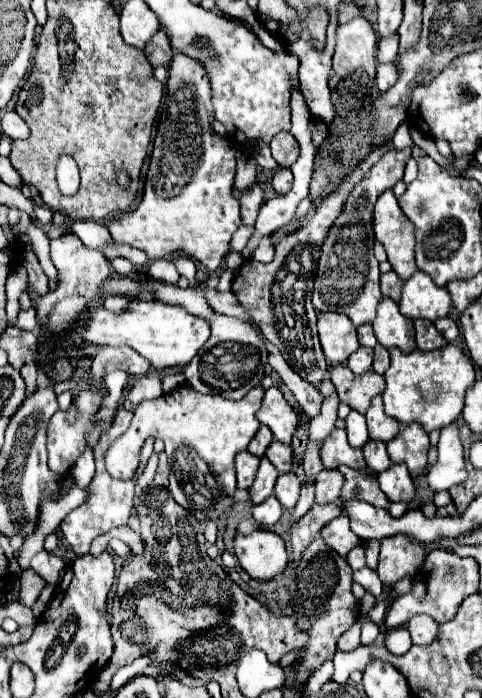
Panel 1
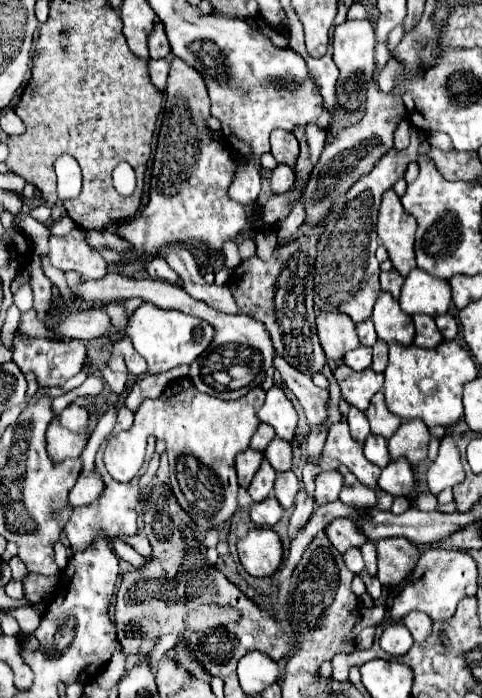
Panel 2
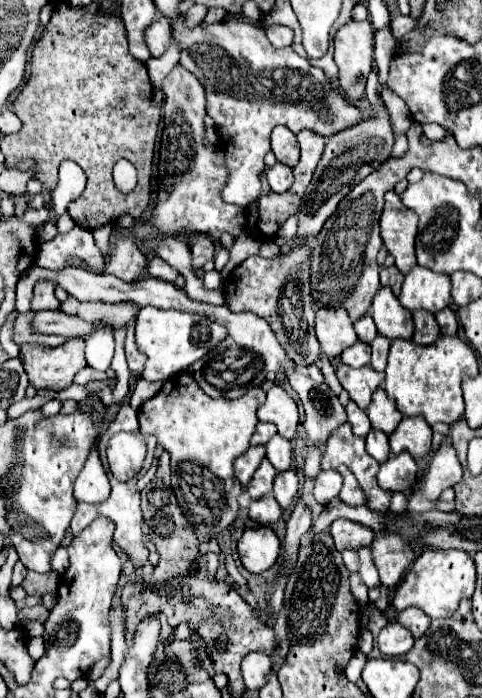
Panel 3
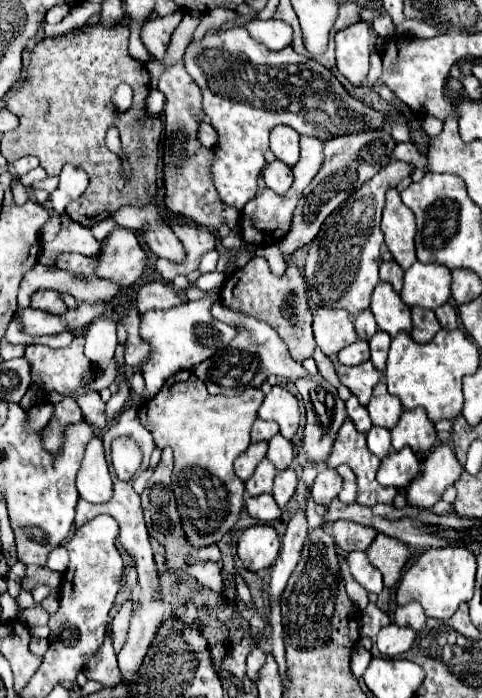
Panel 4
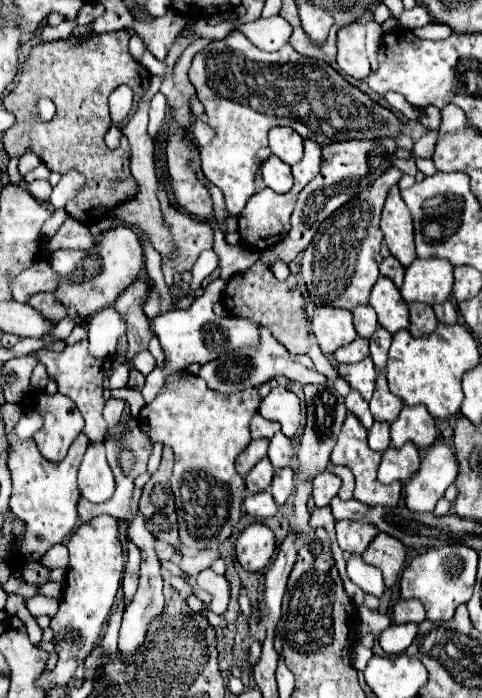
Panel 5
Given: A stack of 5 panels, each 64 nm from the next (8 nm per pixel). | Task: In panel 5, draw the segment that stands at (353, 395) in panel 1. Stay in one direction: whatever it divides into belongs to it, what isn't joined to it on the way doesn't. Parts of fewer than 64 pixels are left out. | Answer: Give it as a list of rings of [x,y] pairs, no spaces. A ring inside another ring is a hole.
[[[364,358],[362,362],[356,362],[356,364],[340,364],[338,372],[342,378],[350,382],[354,390],[362,394],[366,402],[370,402],[374,392],[374,382],[376,382],[376,366],[370,358]]]

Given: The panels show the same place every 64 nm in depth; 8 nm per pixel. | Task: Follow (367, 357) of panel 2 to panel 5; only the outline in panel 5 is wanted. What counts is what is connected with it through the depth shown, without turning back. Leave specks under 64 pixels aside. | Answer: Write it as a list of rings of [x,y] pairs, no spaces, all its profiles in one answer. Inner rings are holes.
[[[356,338],[356,340],[350,342],[348,346],[338,348],[338,350],[334,352],[334,358],[336,358],[338,362],[344,362],[344,364],[354,364],[354,362],[364,360],[368,354],[370,354],[370,350],[368,350],[368,340]]]

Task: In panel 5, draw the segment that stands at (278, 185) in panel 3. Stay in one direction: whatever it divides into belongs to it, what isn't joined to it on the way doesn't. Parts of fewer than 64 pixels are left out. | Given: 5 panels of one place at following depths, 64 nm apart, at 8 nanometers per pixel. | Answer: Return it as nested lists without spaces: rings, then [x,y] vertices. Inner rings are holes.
[[[270,156],[262,164],[260,172],[262,172],[262,178],[264,178],[266,186],[272,188],[274,192],[284,194],[284,192],[288,192],[292,188],[292,172],[290,172],[290,166],[284,164],[278,156]]]

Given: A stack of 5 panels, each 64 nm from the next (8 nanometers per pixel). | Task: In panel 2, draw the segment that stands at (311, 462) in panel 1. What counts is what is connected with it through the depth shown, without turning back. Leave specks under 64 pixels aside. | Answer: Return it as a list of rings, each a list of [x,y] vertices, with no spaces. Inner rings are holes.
[[[306,464],[304,470],[302,470],[302,482],[304,482],[304,490],[306,494],[312,498],[314,496],[314,476],[320,474],[320,468],[318,466],[310,466]]]

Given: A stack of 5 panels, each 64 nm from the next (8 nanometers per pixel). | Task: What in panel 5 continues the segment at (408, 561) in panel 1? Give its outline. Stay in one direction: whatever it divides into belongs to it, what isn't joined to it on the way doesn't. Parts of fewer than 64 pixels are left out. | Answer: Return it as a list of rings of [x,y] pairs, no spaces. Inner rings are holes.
[[[380,532],[362,554],[362,560],[380,568],[384,574],[384,584],[390,588],[398,580],[398,574],[404,566],[406,548],[400,544],[400,540]]]

